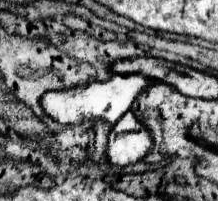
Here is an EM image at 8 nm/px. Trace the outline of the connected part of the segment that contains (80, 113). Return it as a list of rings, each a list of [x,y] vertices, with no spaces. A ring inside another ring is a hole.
[[[112,75],[112,79],[108,79],[108,81],[104,81],[104,83],[88,81],[88,83],[78,83],[76,87],[60,89],[60,91],[46,91],[46,93],[42,95],[42,99],[40,99],[40,105],[42,105],[44,113],[46,113],[52,121],[56,121],[56,123],[60,123],[60,125],[82,125],[82,121],[94,121],[94,123],[106,121],[108,125],[114,125],[114,123],[130,109],[132,101],[134,101],[134,99],[144,91],[144,87],[148,87],[150,83],[154,83],[154,81],[146,79],[144,75],[126,75],[126,77],[122,77],[122,75]]]

